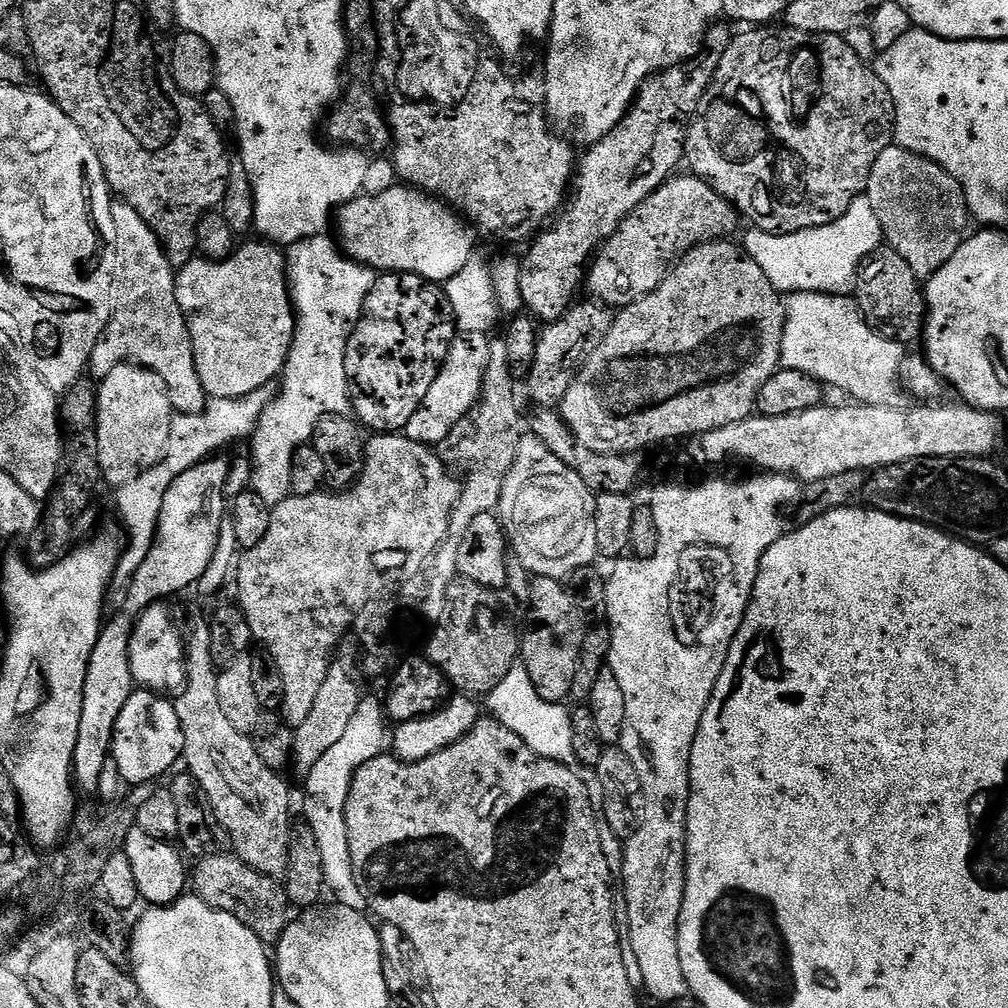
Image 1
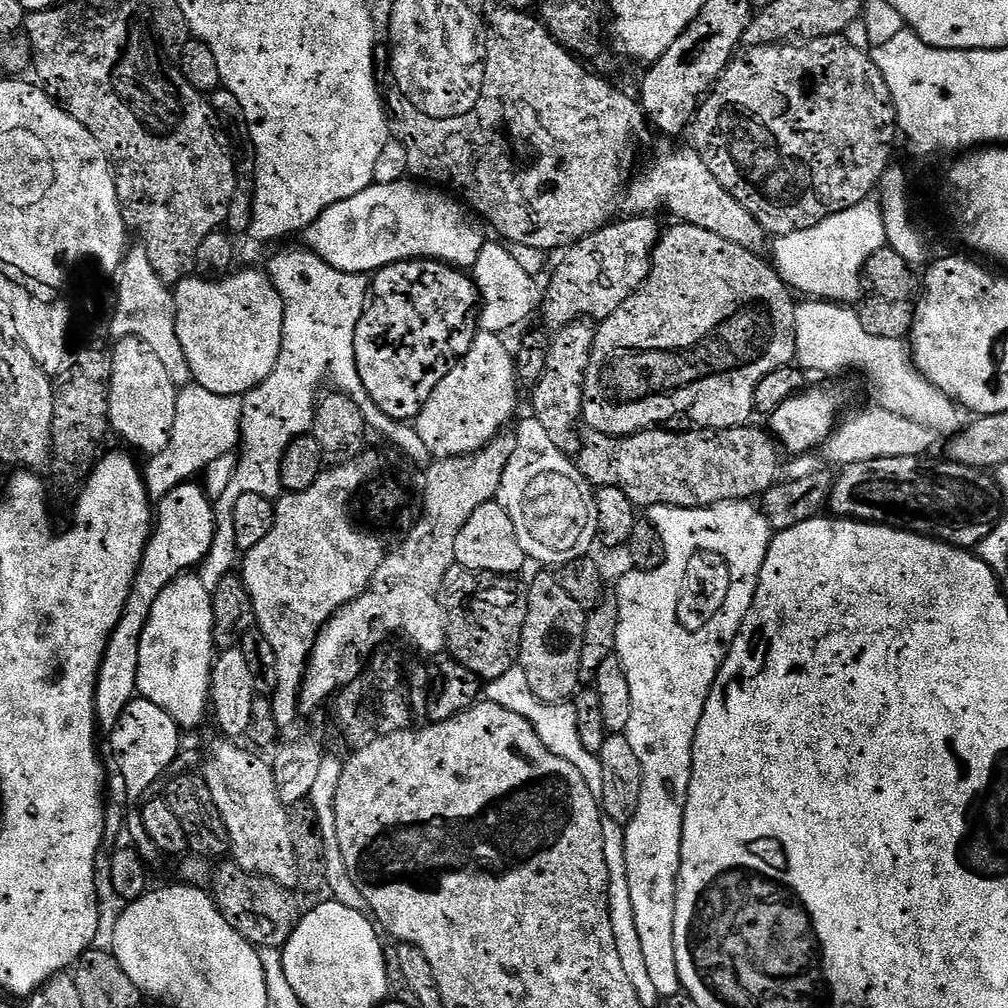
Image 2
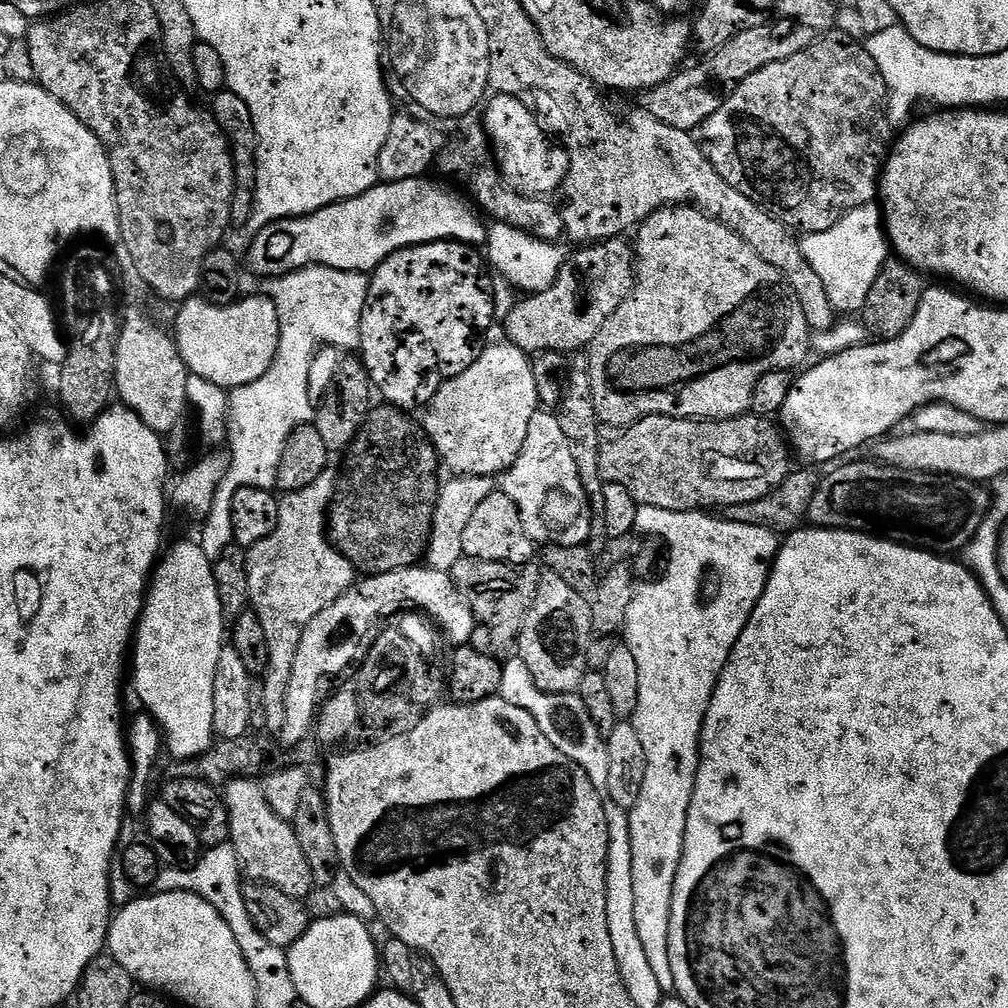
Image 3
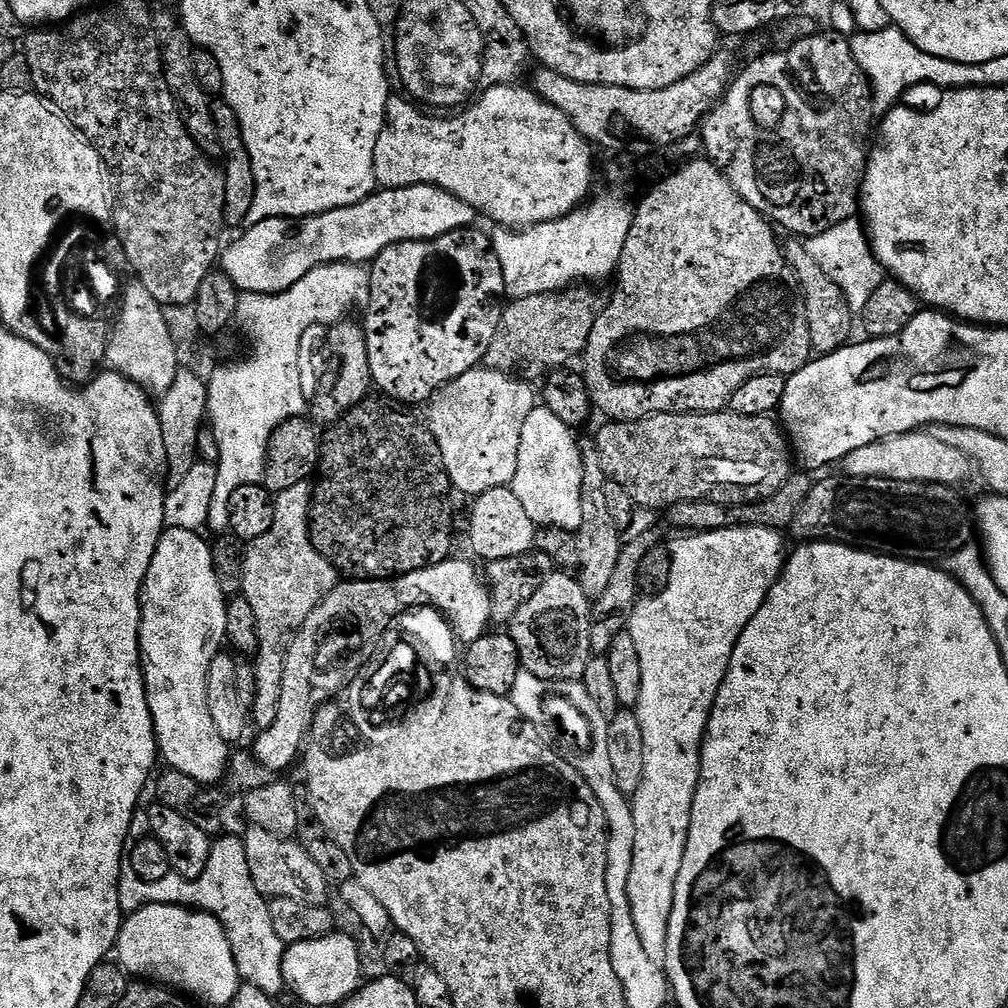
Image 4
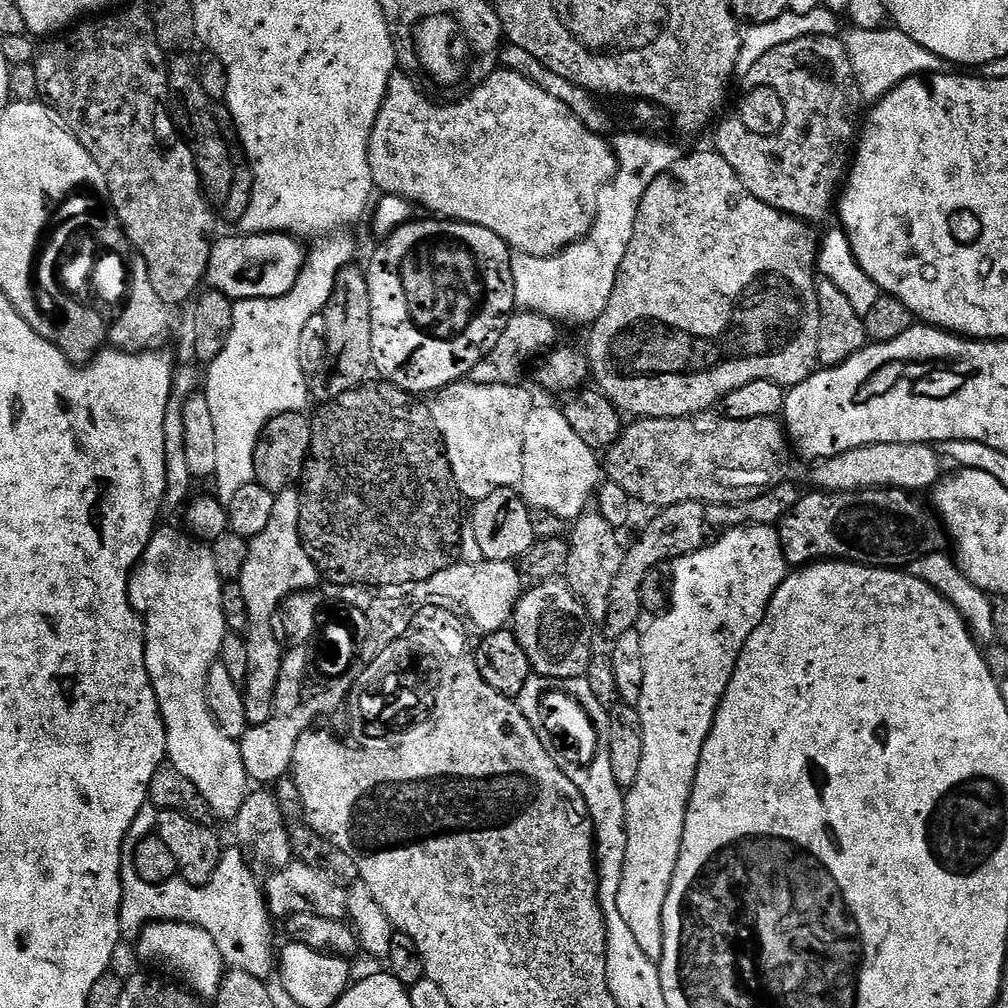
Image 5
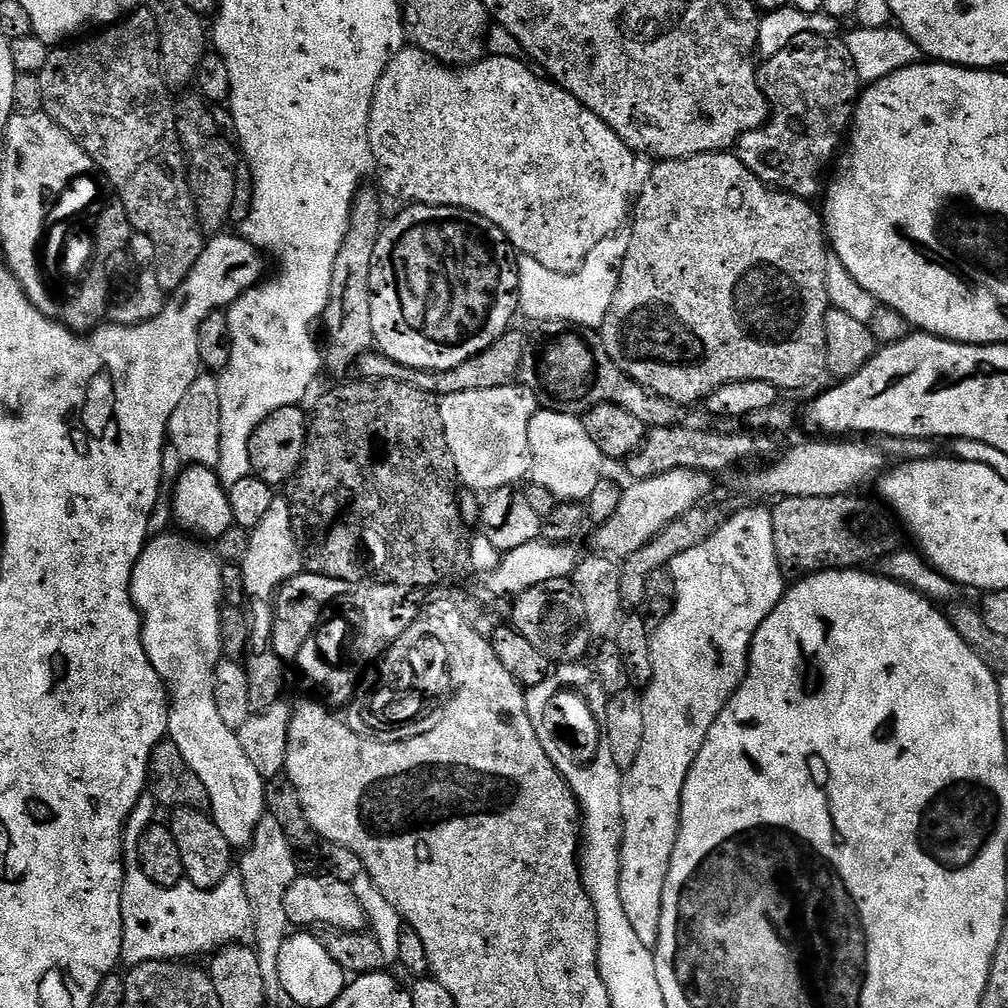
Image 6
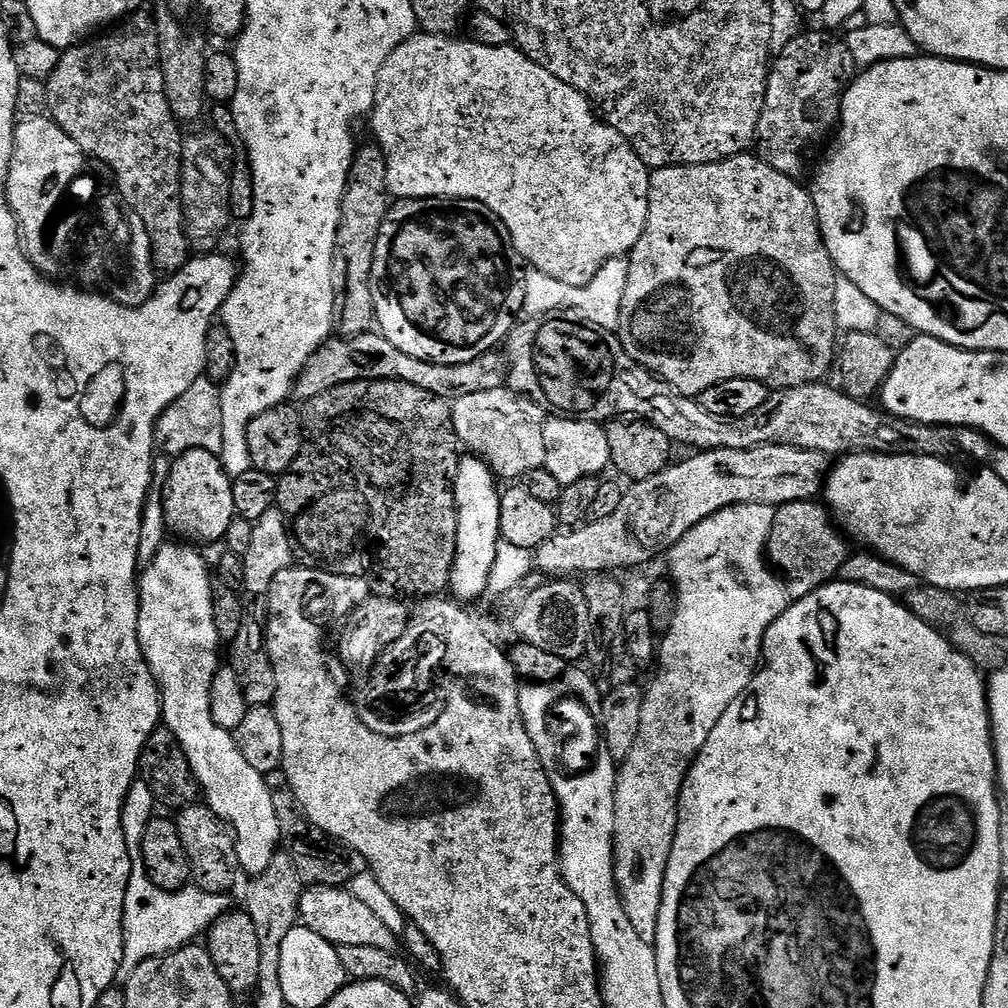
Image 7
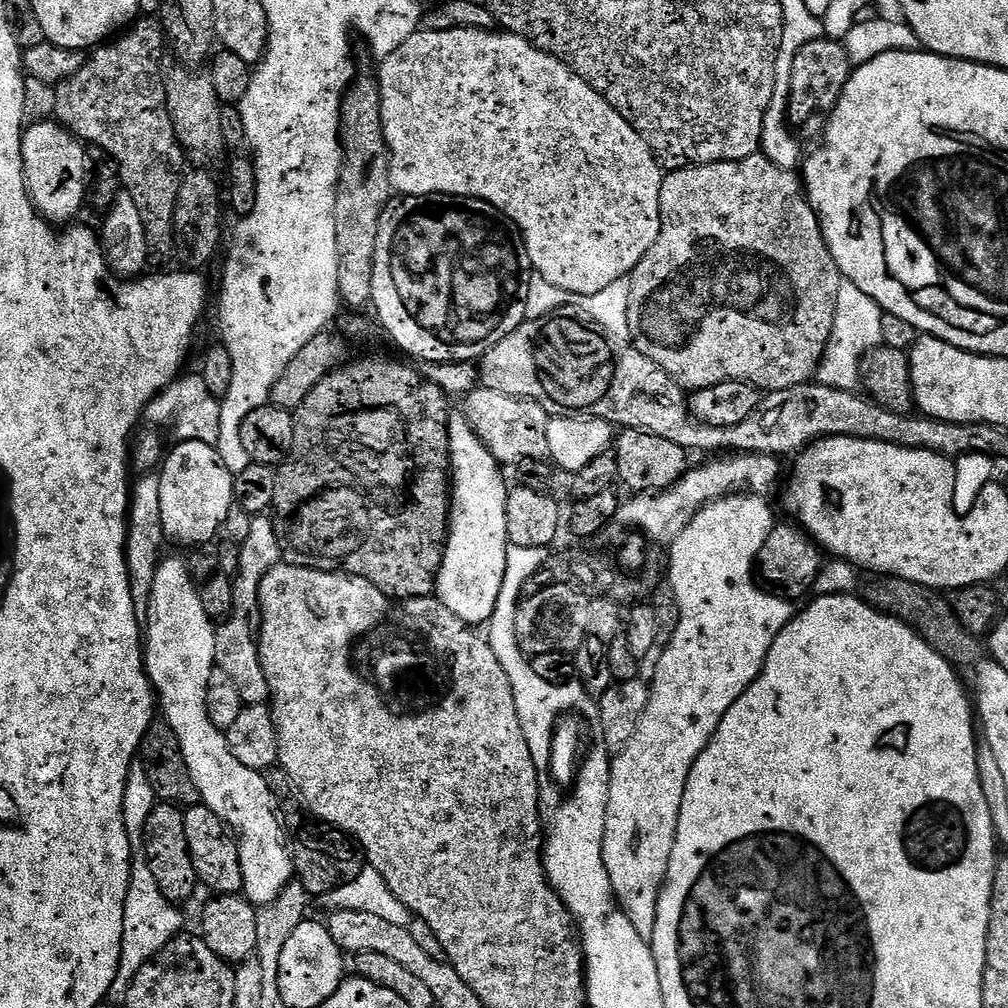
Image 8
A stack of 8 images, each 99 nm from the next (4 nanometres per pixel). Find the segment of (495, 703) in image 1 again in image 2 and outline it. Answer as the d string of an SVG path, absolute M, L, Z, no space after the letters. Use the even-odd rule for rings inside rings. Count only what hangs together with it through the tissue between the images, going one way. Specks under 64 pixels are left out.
M519 666L506 670L502 678L491 681L487 685L486 696L491 703L506 706L514 710L514 714L522 714L522 718L526 718L534 726L544 745L554 754L558 754L558 758L566 758L570 766L578 766L580 773L589 777L593 785L602 785L602 762L597 753L586 750L586 746L582 746L582 738L578 734L576 709L571 703L541 704L539 698L529 690L524 669Z

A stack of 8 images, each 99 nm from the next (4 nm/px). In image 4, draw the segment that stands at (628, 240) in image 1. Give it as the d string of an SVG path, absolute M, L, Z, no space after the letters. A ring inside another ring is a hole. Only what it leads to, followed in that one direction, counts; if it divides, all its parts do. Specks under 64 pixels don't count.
M573 286L562 292L547 292L530 298L512 300L505 307L494 342L484 355L483 367L506 372L528 382L536 382L548 373L567 365L588 345L590 330L600 317L602 300L588 286Z

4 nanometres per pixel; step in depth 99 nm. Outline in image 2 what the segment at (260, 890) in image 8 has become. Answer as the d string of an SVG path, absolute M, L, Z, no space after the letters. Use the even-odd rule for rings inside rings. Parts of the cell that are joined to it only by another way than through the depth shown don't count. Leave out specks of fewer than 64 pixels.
M199 575L179 576L166 590L158 594L158 602L148 615L146 630L142 630L142 646L138 650L138 686L137 693L143 699L160 706L181 730L196 728L210 712L208 691L212 681L214 663L214 614L212 613L212 593L202 586Z

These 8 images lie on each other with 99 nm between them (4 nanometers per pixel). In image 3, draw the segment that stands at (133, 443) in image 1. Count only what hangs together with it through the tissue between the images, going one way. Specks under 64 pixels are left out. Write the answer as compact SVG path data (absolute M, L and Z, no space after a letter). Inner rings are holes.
M132 308L123 313L125 322L123 331L116 340L116 371L114 377L114 392L120 400L119 403L129 408L142 422L155 432L167 434L175 424L181 423L184 412L186 414L186 382L190 375L188 367L182 362L180 351L176 349L176 341L168 336L148 316L143 316L138 309Z

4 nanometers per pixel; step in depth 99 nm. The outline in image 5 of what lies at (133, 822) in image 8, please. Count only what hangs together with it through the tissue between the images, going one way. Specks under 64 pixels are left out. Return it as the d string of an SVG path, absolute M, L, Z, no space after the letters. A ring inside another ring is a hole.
M151 802L144 804L142 810L138 810L138 818L134 818L134 826L130 826L124 839L122 846L122 902L120 903L121 937L125 941L135 942L139 940L140 933L149 924L161 924L162 922L193 924L206 930L206 934L210 934L210 938L214 938L214 942L218 942L218 950L229 969L237 968L246 974L254 974L254 978L267 981L271 972L273 975L274 965L278 960L278 944L276 948L275 942L272 941L274 917L268 910L267 902L264 901L264 889L261 881L259 879L256 881L255 874L257 875L257 873L248 857L240 851L239 847L225 847L220 858L220 868L209 884L197 886L187 884L185 880L179 878L167 880L164 884L142 882L142 878L138 878L138 870L134 870L134 850L138 850L138 842L142 842L142 838L153 835L157 815L158 809L155 804Z

